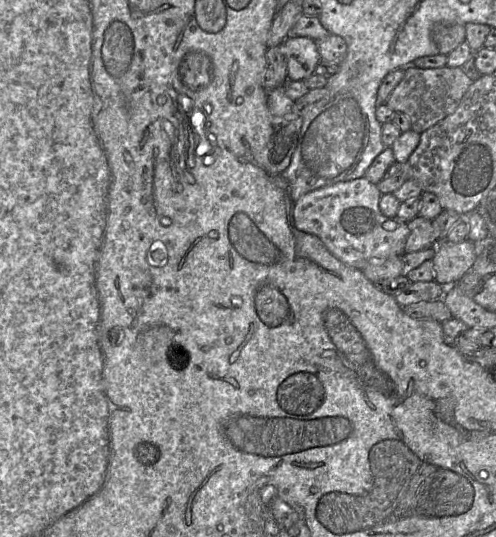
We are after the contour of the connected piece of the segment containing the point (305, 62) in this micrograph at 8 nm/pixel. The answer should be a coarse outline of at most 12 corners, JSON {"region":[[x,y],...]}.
{"region":[[289,36],[280,47],[288,80],[314,74],[321,61],[317,42]]}

